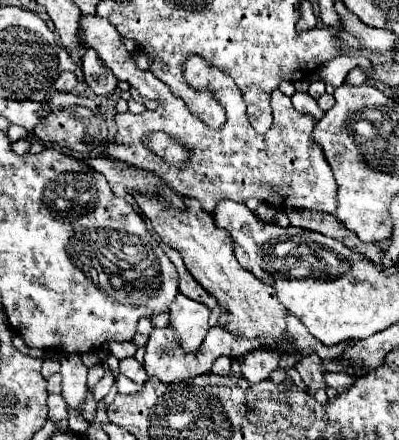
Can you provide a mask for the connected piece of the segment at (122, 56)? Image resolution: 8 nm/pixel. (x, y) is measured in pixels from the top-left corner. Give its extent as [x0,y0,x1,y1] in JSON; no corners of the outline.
[81,16,337,214]

